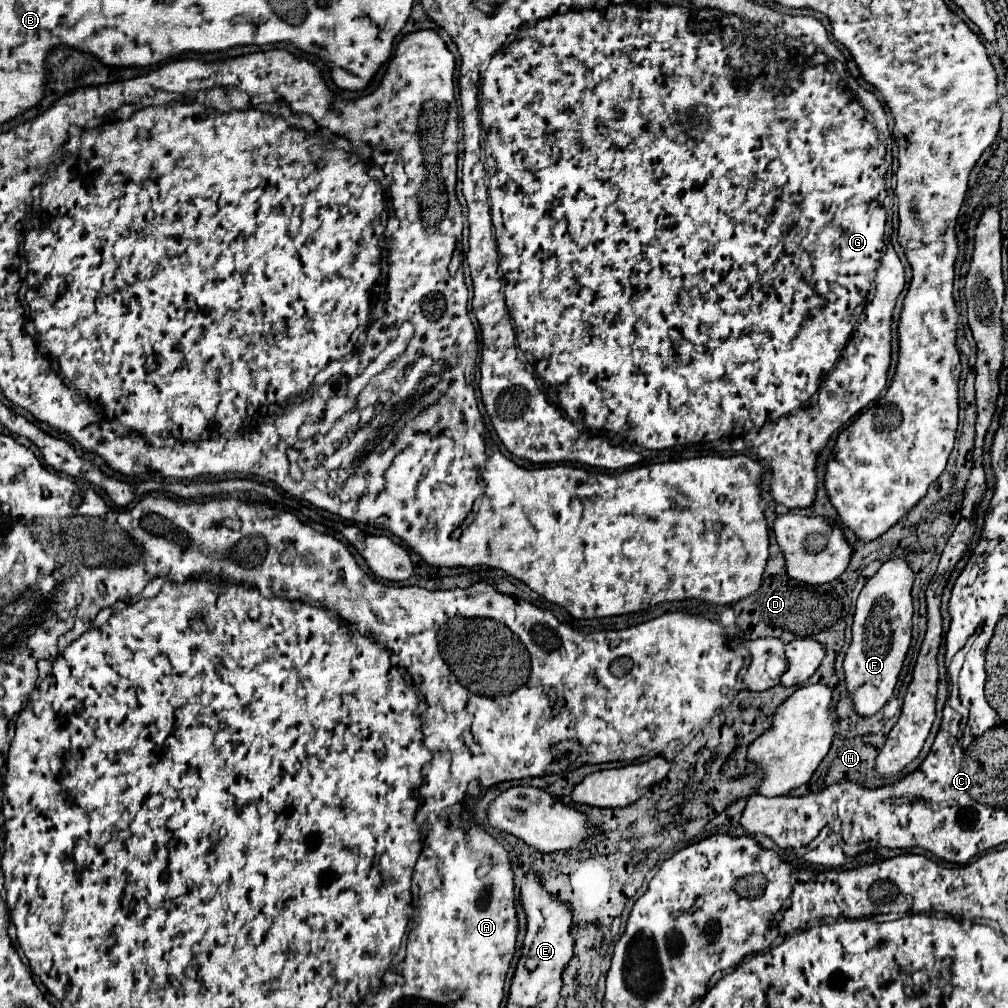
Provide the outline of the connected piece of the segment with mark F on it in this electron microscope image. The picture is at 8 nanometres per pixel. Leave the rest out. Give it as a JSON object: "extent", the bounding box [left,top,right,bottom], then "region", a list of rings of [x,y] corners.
{"extent":[843,558,915,718],"region":[[[901,558],[887,560],[877,570],[877,574],[867,580],[857,598],[851,626],[851,644],[845,652],[843,672],[845,672],[847,696],[851,698],[851,704],[861,718],[869,718],[875,712],[879,712],[895,690],[899,670],[911,644],[913,578],[915,574],[911,572],[905,560]]]}

